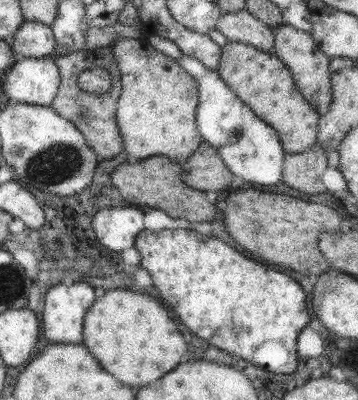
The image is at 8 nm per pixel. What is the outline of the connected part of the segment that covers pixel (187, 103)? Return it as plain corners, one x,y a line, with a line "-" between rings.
137,38
116,39
109,48
120,71
121,93
115,119
123,151
138,160
160,155
181,165
202,141
195,125
198,102
195,80
177,61

